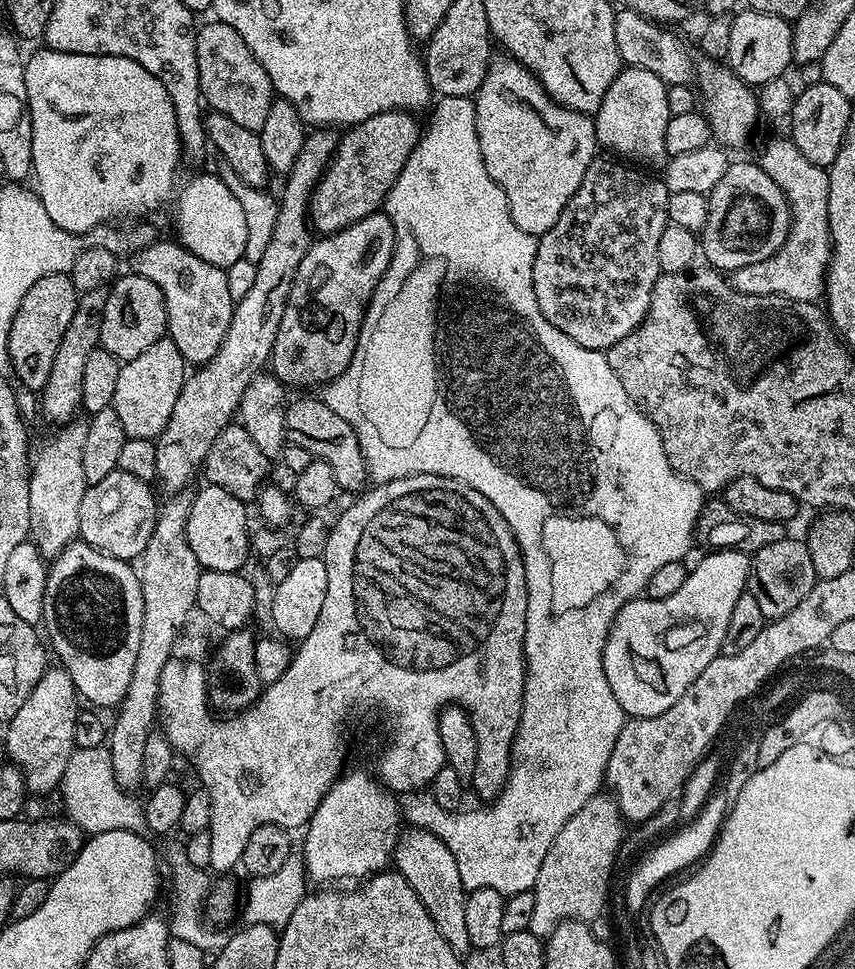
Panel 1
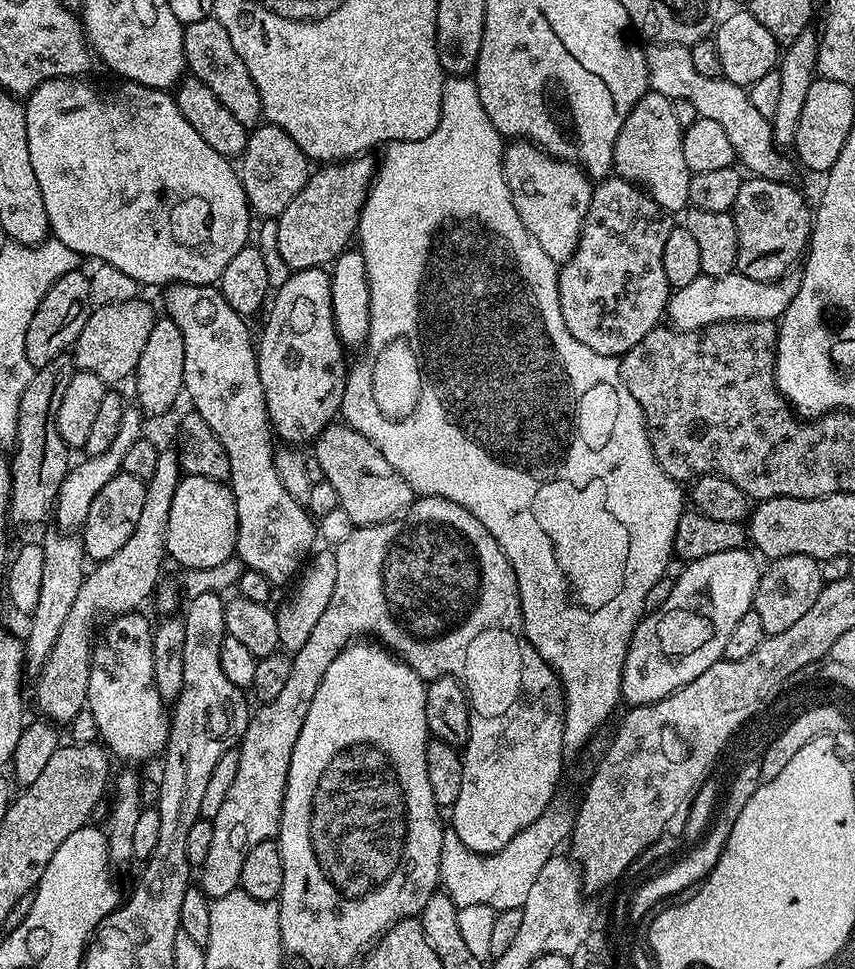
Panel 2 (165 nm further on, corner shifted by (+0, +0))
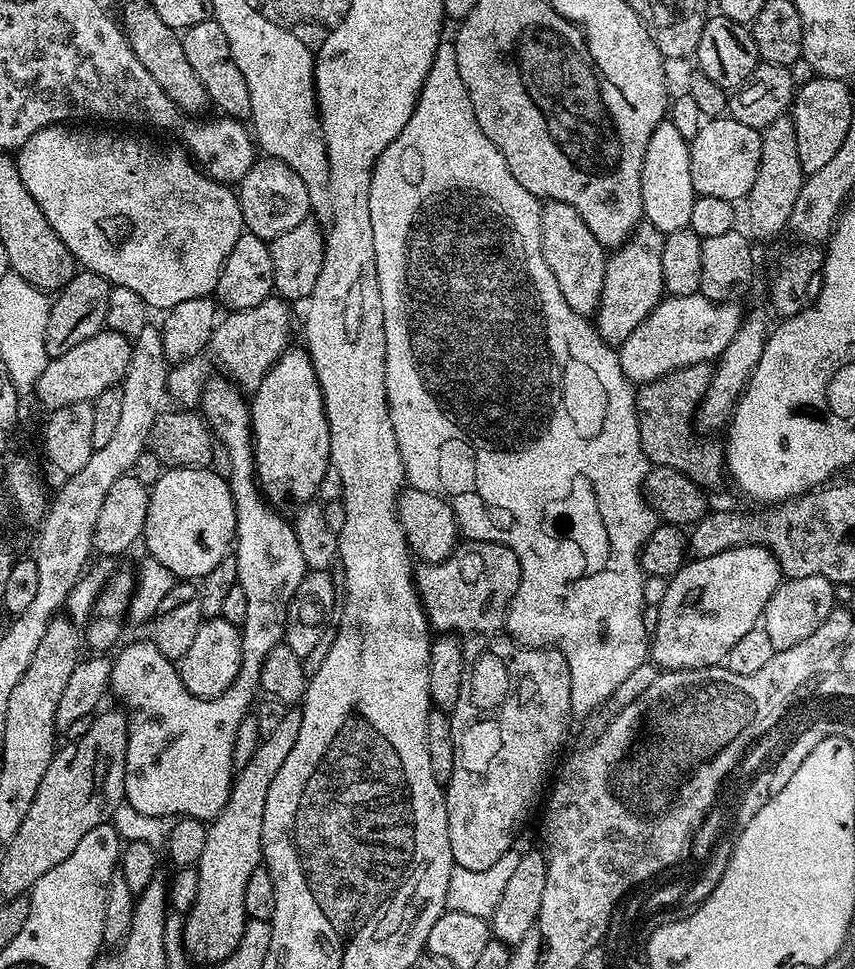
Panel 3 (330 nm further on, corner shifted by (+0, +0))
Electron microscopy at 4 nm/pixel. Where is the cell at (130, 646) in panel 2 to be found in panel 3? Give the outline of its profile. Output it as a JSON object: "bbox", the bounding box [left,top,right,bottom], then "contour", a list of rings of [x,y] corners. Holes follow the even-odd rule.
{"bbox":[108,379,309,822],"contour":[[[209,379],[205,383],[198,408],[203,415],[204,423],[212,429],[213,437],[218,441],[219,447],[221,444],[225,454],[228,455],[226,479],[232,491],[236,578],[246,594],[246,618],[242,625],[244,653],[240,672],[234,678],[232,685],[220,696],[216,696],[213,700],[203,700],[201,696],[195,696],[190,694],[190,690],[186,690],[177,665],[164,657],[151,639],[145,638],[137,644],[126,645],[125,643],[115,653],[117,656],[112,660],[112,673],[108,683],[111,695],[113,697],[116,695],[124,703],[122,708],[128,717],[125,801],[142,814],[154,814],[165,818],[189,816],[205,822],[215,820],[230,798],[234,779],[232,755],[238,726],[241,725],[244,717],[249,715],[257,699],[256,692],[261,691],[260,675],[262,662],[266,662],[266,654],[270,654],[270,650],[277,648],[285,639],[285,625],[290,620],[288,607],[292,595],[298,590],[305,573],[309,571],[302,558],[302,549],[298,547],[295,527],[289,521],[287,524],[280,517],[283,515],[264,499],[256,479],[256,455],[252,453],[252,414],[249,401],[245,393],[237,388],[231,379],[220,379],[224,380]]]}

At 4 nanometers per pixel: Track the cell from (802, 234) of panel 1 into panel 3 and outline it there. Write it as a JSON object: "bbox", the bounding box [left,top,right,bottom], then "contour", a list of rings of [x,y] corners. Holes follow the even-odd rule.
{"bbox":[618,295,742,385],"contour":[[[665,295],[661,299],[660,305],[650,313],[644,321],[626,338],[624,344],[619,345],[618,355],[622,374],[633,385],[648,384],[651,380],[662,378],[679,368],[694,366],[695,364],[708,364],[720,359],[720,355],[734,342],[734,334],[738,334],[742,319],[741,305],[736,302],[719,304],[716,300],[707,300],[705,296],[669,296]]]}

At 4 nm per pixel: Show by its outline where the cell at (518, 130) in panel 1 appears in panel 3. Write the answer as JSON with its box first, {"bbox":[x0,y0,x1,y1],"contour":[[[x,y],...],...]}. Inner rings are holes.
{"bbox":[540,201,606,317],"contour":[[[547,201],[540,209],[540,245],[542,258],[546,258],[546,266],[550,266],[550,274],[554,274],[566,306],[579,316],[591,317],[600,305],[606,250],[590,234],[590,226],[582,222],[582,214],[574,206],[566,206],[566,202]]]}

